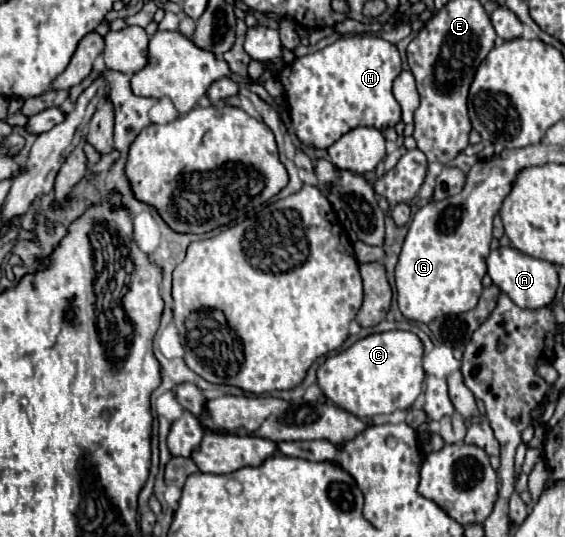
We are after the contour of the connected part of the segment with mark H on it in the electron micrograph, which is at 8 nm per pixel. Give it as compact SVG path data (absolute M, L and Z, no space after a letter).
M347 37L337 39L335 43L311 55L297 57L291 65L285 65L285 69L281 69L275 77L285 87L285 99L291 107L289 115L299 141L305 145L327 149L341 135L345 135L355 127L375 127L383 131L385 127L393 127L395 123L401 121L401 107L391 93L391 85L399 73L401 73L401 57L395 45L379 37Z

